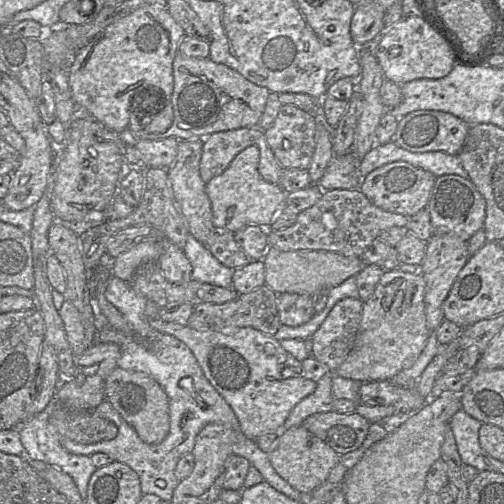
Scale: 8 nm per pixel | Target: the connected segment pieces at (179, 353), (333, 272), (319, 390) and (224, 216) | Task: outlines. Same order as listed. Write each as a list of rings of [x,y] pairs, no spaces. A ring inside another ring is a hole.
[[[112,276],[108,281],[105,297],[132,325],[137,334],[149,341],[149,344],[138,343],[111,326],[106,326],[97,332],[97,342],[115,343],[120,347],[121,356],[117,362],[117,367],[128,371],[147,373],[161,385],[169,399],[169,433],[159,444],[145,443],[136,430],[121,417],[107,400],[104,400],[94,411],[97,416],[116,424],[118,427],[117,436],[112,440],[104,440],[93,444],[81,444],[68,438],[62,438],[62,446],[68,452],[77,455],[91,456],[98,452],[109,455],[114,461],[128,465],[138,474],[141,491],[144,495],[155,494],[164,501],[171,501],[174,490],[180,483],[175,475],[178,461],[182,456],[193,451],[197,435],[207,424],[219,423],[236,433],[236,443],[232,448],[233,454],[246,458],[251,464],[244,481],[244,488],[266,481],[277,491],[293,500],[300,501],[301,492],[295,490],[279,476],[271,464],[269,454],[263,452],[255,440],[249,439],[242,432],[235,412],[206,378],[189,347],[176,337],[151,328],[150,319],[145,315],[148,300],[137,292],[129,281],[115,276]],[[158,479],[166,481],[165,488],[162,489],[156,485],[156,480]]]
[[[271,246],[262,261],[265,266],[265,285],[276,294],[293,293],[309,296],[323,289],[332,289],[349,277],[356,276],[367,265],[356,256],[317,250],[283,251]]]
[[[328,372],[317,381],[314,392],[302,399],[292,409],[284,425],[274,432],[277,437],[291,427],[301,425],[302,422],[312,414],[333,410],[335,399],[332,395],[332,377],[333,373]]]
[[[250,146],[240,152],[227,169],[206,183],[216,230],[236,232],[246,225],[269,228],[276,215],[286,207],[286,192],[280,184],[265,181],[258,172],[259,149]]]

